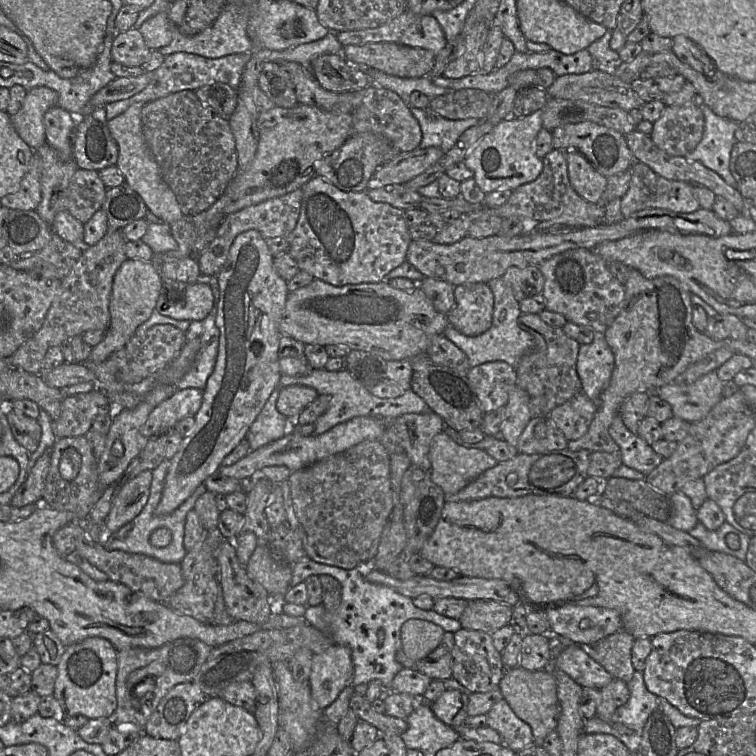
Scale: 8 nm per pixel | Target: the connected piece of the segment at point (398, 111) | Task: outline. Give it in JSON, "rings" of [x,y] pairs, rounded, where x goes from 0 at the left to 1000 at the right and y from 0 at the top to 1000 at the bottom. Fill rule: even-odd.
{"rings":[[[386,81],[362,83],[368,83],[372,90],[376,90],[386,99],[386,107],[390,114],[390,123],[396,138],[417,140],[422,144],[439,149],[462,151],[466,156],[466,176],[492,175],[504,179],[517,188],[520,196],[526,201],[526,204],[542,201],[554,196],[558,185],[556,165],[545,151],[542,139],[538,136],[538,134],[533,132],[522,122],[493,111],[485,116],[470,120],[454,123],[437,122],[426,116],[410,95],[410,93],[407,90],[402,90],[396,83]]]}

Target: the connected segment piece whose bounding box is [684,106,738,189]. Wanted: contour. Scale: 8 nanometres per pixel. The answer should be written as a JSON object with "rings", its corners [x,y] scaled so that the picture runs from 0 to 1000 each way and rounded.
{"rings":[[[929,140],[933,169],[929,185],[919,198],[905,209],[925,214],[948,229],[964,246],[975,250],[975,241],[966,226],[967,198],[975,185],[976,163],[947,152],[938,142]]]}

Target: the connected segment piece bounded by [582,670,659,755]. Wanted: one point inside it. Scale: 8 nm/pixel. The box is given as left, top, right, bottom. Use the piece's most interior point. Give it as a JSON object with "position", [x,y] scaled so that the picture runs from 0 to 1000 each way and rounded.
{"position":[829,956]}

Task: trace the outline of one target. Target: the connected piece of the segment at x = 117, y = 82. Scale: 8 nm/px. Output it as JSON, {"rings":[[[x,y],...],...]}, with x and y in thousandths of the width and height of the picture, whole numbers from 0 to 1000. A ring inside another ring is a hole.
{"rings":[[[192,94],[180,102],[153,102],[118,132],[118,144],[138,143],[142,138],[169,131],[187,120],[202,106],[202,98]]]}

